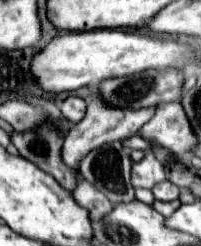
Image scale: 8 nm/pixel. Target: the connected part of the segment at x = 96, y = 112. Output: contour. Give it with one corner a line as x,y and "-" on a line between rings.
93,96
89,106
87,106
87,114
81,122
73,124
73,128
67,132
65,136
65,142
63,142
63,150
61,150
61,156
63,156
63,162
79,172
79,162
83,160
83,156
87,156
91,150
103,146
103,144
109,144
109,142
115,142
115,140
125,140
125,138
131,138
133,134
139,132
139,128
151,118
151,112
155,112
155,108
145,108
143,112
119,112
117,108
107,108
105,104
99,104
99,96

